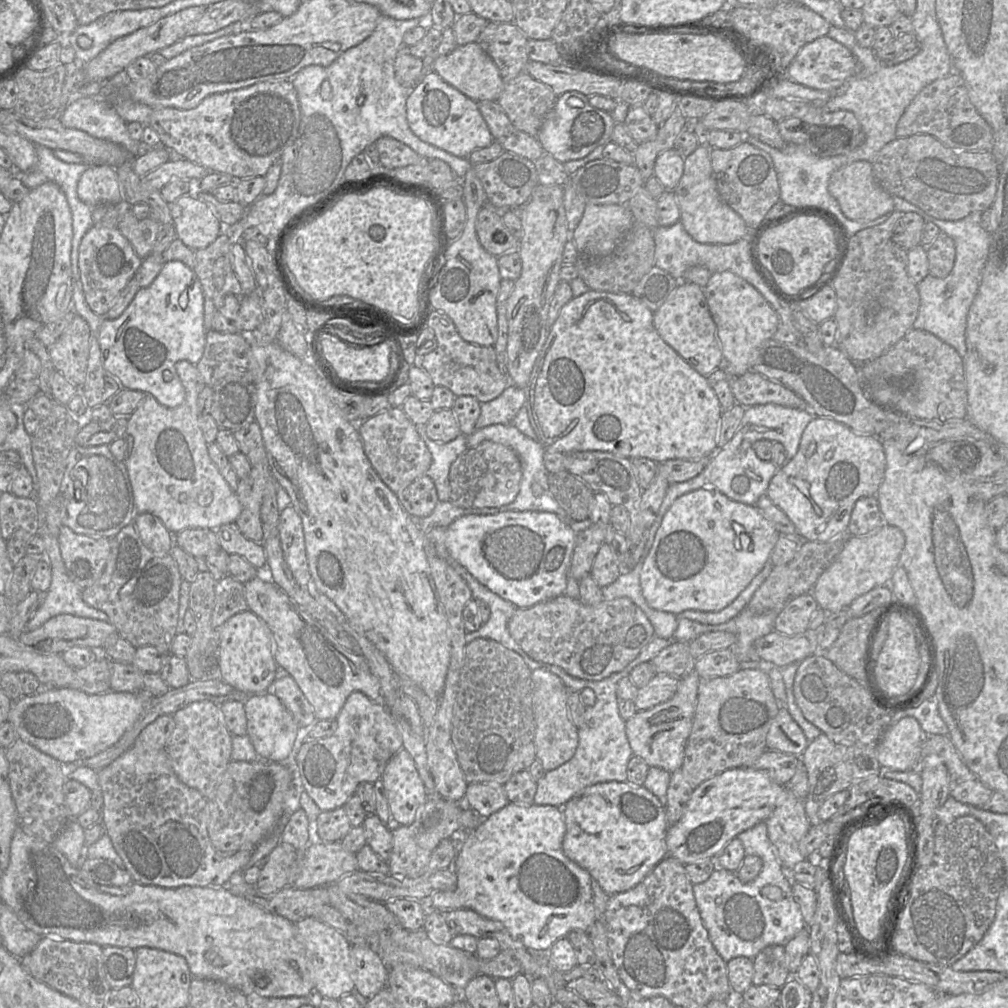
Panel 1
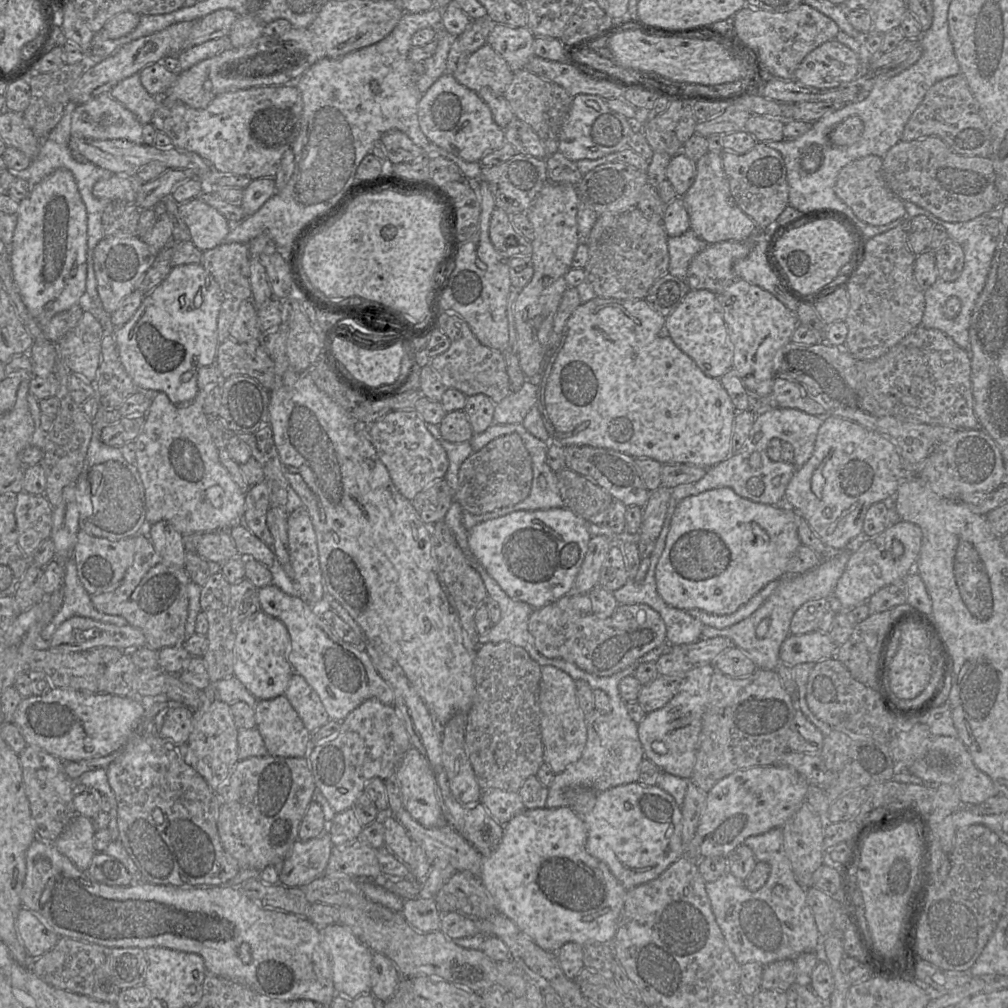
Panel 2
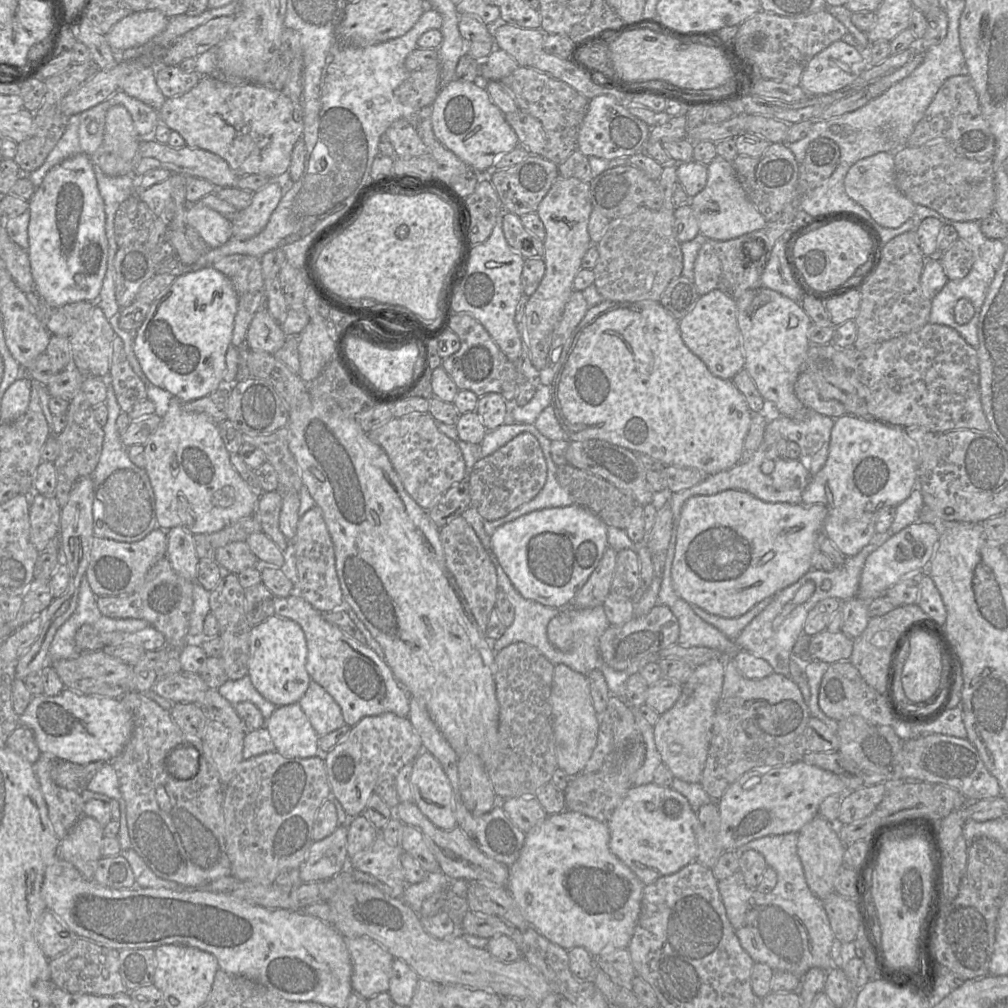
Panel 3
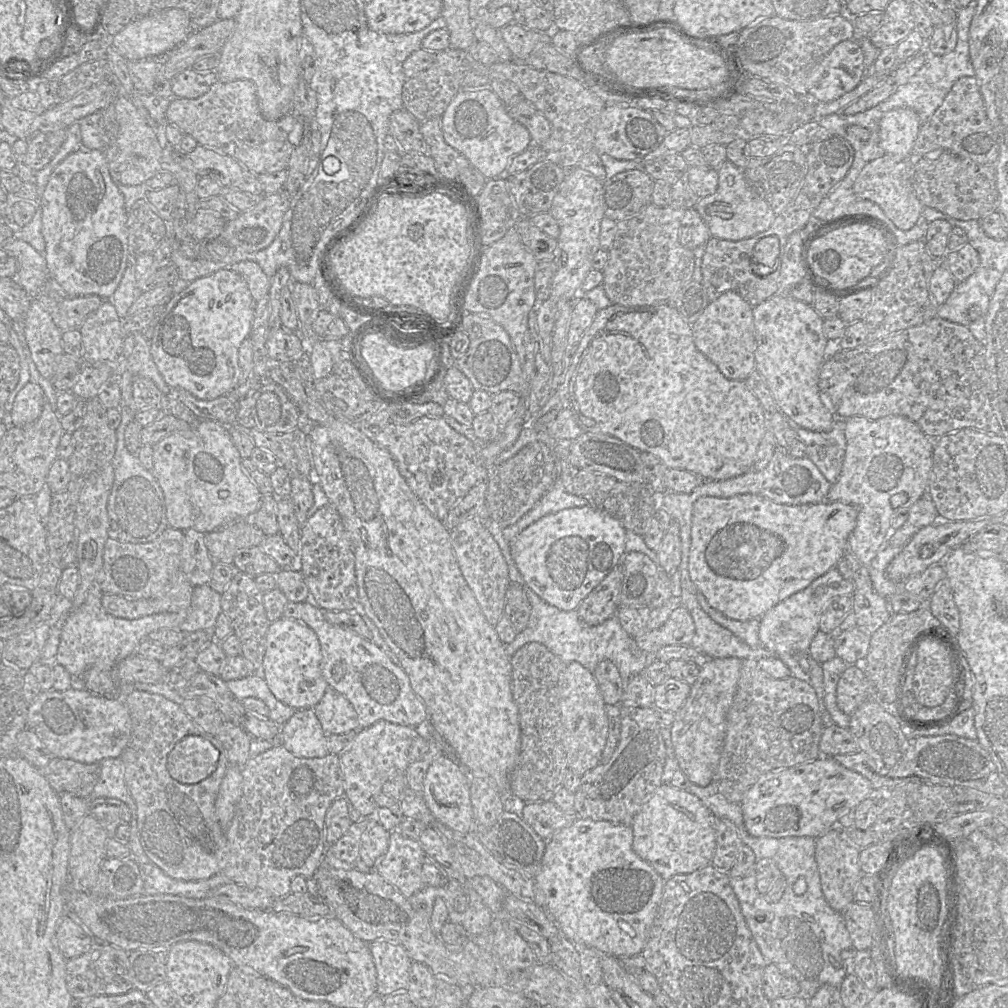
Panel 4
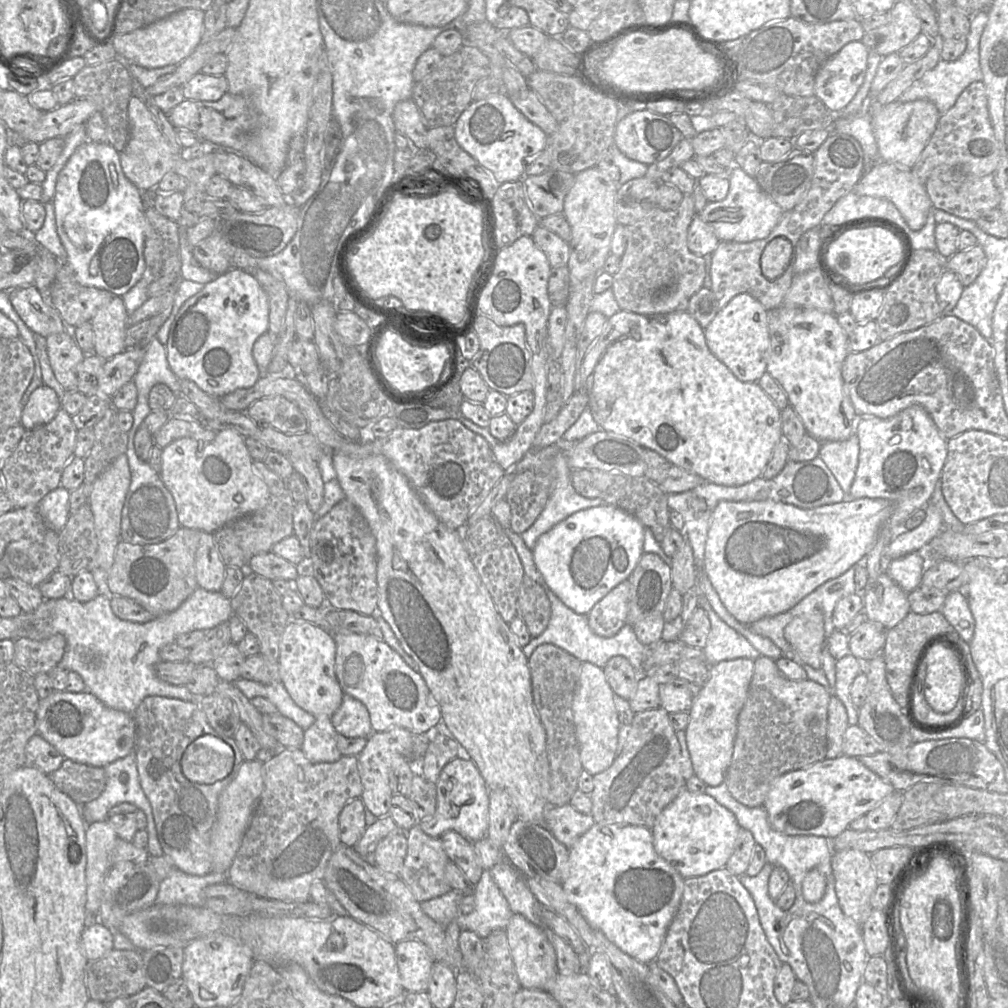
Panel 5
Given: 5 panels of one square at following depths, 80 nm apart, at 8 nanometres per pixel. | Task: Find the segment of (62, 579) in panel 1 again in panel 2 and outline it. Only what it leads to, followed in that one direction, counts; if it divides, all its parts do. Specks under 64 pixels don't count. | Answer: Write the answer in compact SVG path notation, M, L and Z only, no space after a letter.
M73 560L63 561L64 578L60 592L63 596L63 603L52 621L43 631L43 638L49 641L56 629L67 619L79 616L90 618L99 622L126 626L128 622L125 618L116 615L109 615L99 612L91 601L91 595L81 584L76 566Z

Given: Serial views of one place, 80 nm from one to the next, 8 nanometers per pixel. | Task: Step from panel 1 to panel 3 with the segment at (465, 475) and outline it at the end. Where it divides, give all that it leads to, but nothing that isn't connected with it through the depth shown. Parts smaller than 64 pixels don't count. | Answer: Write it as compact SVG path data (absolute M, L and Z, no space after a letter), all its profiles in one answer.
M532 434L515 436L494 453L478 460L467 476L470 507L486 520L497 520L533 499L547 479L547 463L541 446Z

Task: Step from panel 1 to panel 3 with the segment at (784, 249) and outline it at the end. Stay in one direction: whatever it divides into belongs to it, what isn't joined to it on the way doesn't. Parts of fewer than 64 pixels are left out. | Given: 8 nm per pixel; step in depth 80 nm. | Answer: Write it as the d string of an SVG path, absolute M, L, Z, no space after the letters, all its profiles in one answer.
M837 221L822 226L790 243L788 254L794 259L799 271L806 282L817 290L830 290L845 286L844 284L854 275L856 270L869 261L869 266L874 263L874 256L880 249L880 243L875 236L863 226L847 221Z

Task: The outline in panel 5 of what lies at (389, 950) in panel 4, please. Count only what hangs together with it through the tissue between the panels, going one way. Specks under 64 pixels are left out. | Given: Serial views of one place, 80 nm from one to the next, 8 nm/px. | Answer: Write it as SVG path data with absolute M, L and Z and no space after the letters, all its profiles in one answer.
M420 941L395 944L397 965L405 992L425 992L435 963L429 949Z

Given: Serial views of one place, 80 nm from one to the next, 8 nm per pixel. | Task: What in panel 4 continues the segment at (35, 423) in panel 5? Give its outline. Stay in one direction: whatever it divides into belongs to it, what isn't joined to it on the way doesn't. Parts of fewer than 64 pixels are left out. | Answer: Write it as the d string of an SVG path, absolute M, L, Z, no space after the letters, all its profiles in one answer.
M27 383L15 396L9 413L12 426L24 426L39 418L45 404L43 390L38 384Z

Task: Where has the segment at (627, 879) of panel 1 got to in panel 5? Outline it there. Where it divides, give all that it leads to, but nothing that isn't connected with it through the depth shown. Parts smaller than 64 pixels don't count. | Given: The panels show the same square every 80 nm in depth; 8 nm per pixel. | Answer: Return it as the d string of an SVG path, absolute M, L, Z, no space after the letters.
M686 789L657 817L651 832L657 854L686 879L725 868L735 850L740 829L735 815L714 798Z

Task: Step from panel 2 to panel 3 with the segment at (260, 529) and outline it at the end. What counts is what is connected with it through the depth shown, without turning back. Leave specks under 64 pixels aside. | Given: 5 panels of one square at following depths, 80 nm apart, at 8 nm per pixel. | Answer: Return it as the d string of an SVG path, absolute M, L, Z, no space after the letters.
M280 491L262 492L254 513L260 522L261 532L273 540L282 552L293 545L279 529L283 497Z

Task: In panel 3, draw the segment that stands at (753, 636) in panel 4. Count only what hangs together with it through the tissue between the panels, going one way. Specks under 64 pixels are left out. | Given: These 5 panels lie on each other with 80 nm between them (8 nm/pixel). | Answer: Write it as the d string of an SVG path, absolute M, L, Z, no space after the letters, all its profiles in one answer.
M767 597L763 599L745 614L736 618L717 616L698 606L693 606L693 611L705 622L717 628L731 640L734 640L739 636L743 629L772 602L773 598L774 597Z

